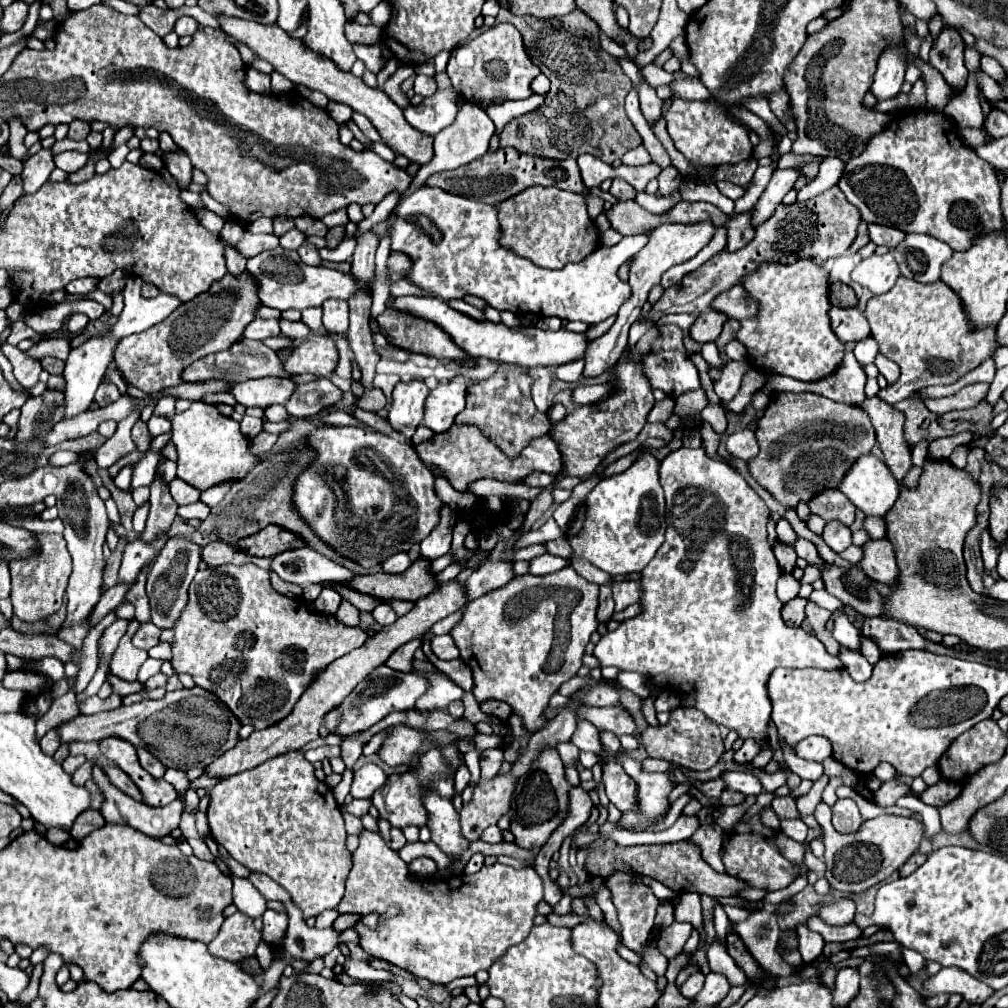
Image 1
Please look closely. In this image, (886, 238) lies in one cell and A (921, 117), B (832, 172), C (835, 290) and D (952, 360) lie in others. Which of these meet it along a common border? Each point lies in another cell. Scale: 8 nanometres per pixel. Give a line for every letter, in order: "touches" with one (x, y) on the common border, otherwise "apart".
A: touches (888, 226)
B: apart
C: apart
D: apart

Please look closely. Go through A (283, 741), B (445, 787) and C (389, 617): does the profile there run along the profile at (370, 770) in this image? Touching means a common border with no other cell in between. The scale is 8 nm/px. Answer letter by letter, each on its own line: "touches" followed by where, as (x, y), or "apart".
A: apart
B: touches (378, 787)
C: apart

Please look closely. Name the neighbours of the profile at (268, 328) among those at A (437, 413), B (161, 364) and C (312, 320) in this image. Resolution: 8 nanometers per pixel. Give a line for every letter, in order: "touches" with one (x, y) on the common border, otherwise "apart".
A: apart
B: touches (247, 326)
C: apart

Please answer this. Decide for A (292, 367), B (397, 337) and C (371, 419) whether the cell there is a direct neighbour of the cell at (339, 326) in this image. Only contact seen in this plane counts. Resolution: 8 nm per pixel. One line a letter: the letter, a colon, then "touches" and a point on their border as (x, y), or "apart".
A: touches (329, 334)
B: apart
C: apart

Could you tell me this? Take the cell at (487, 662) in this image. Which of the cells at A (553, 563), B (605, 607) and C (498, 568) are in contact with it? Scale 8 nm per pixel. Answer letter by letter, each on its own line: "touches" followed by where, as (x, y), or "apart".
A: touches (549, 572)
B: touches (597, 605)
C: touches (493, 590)

